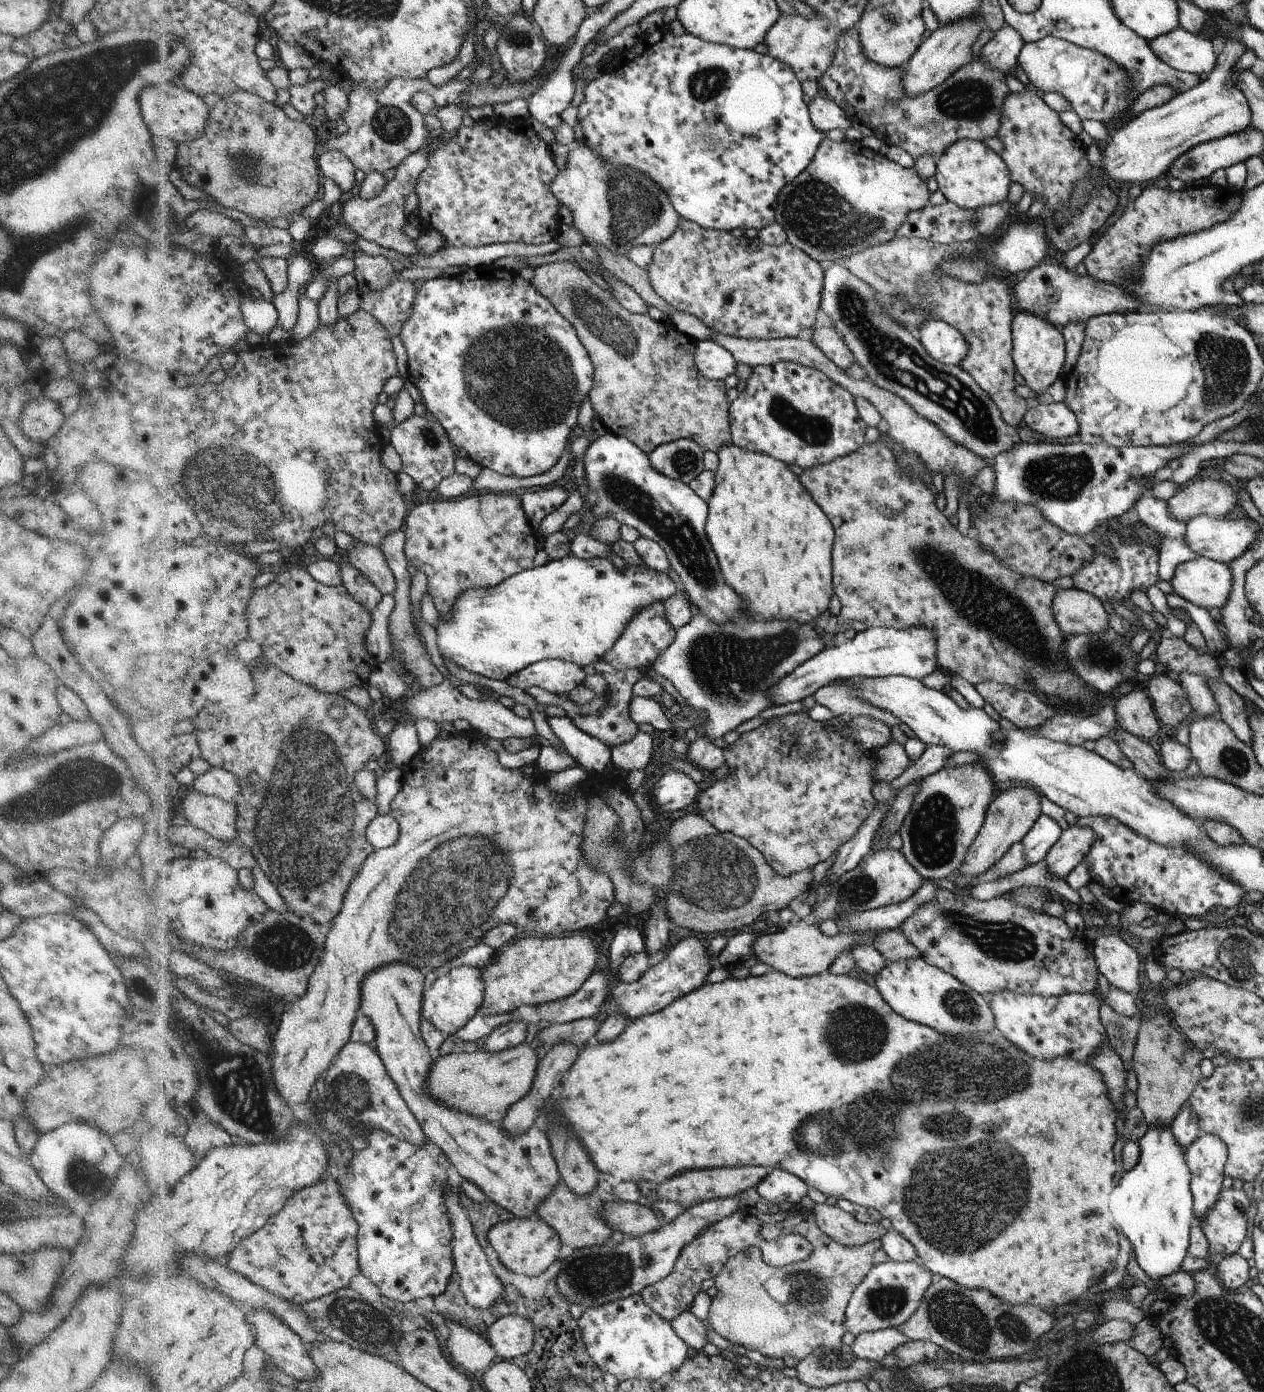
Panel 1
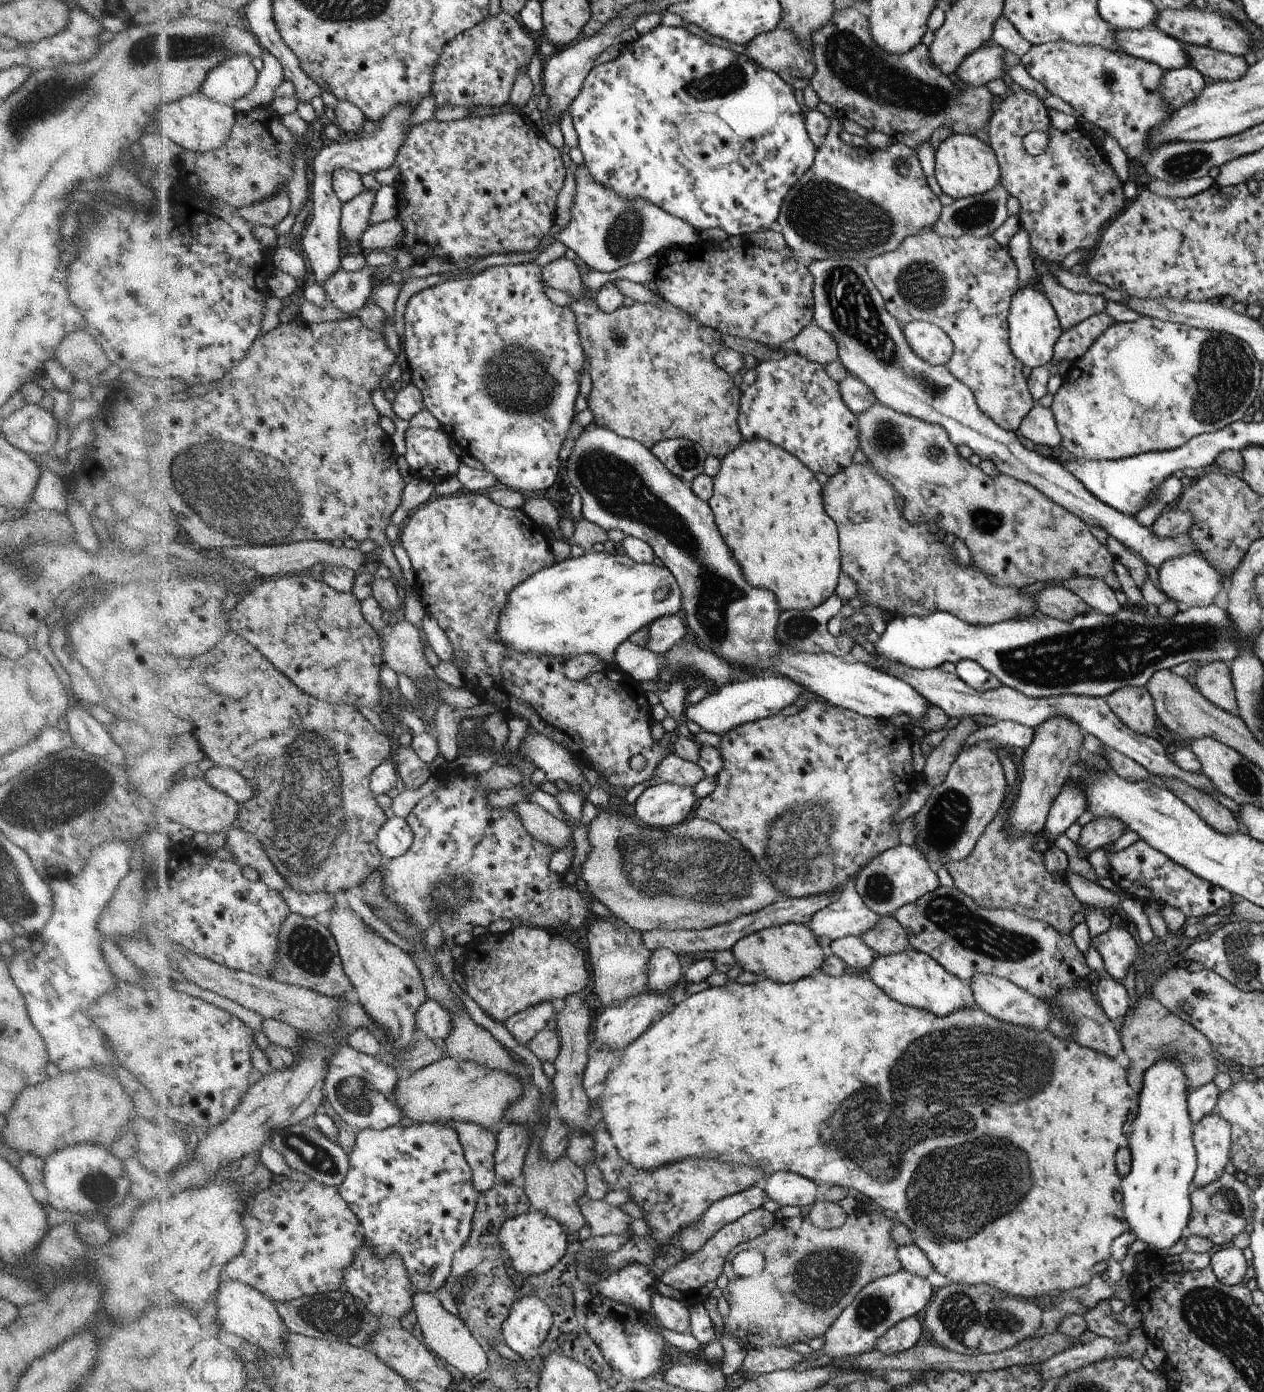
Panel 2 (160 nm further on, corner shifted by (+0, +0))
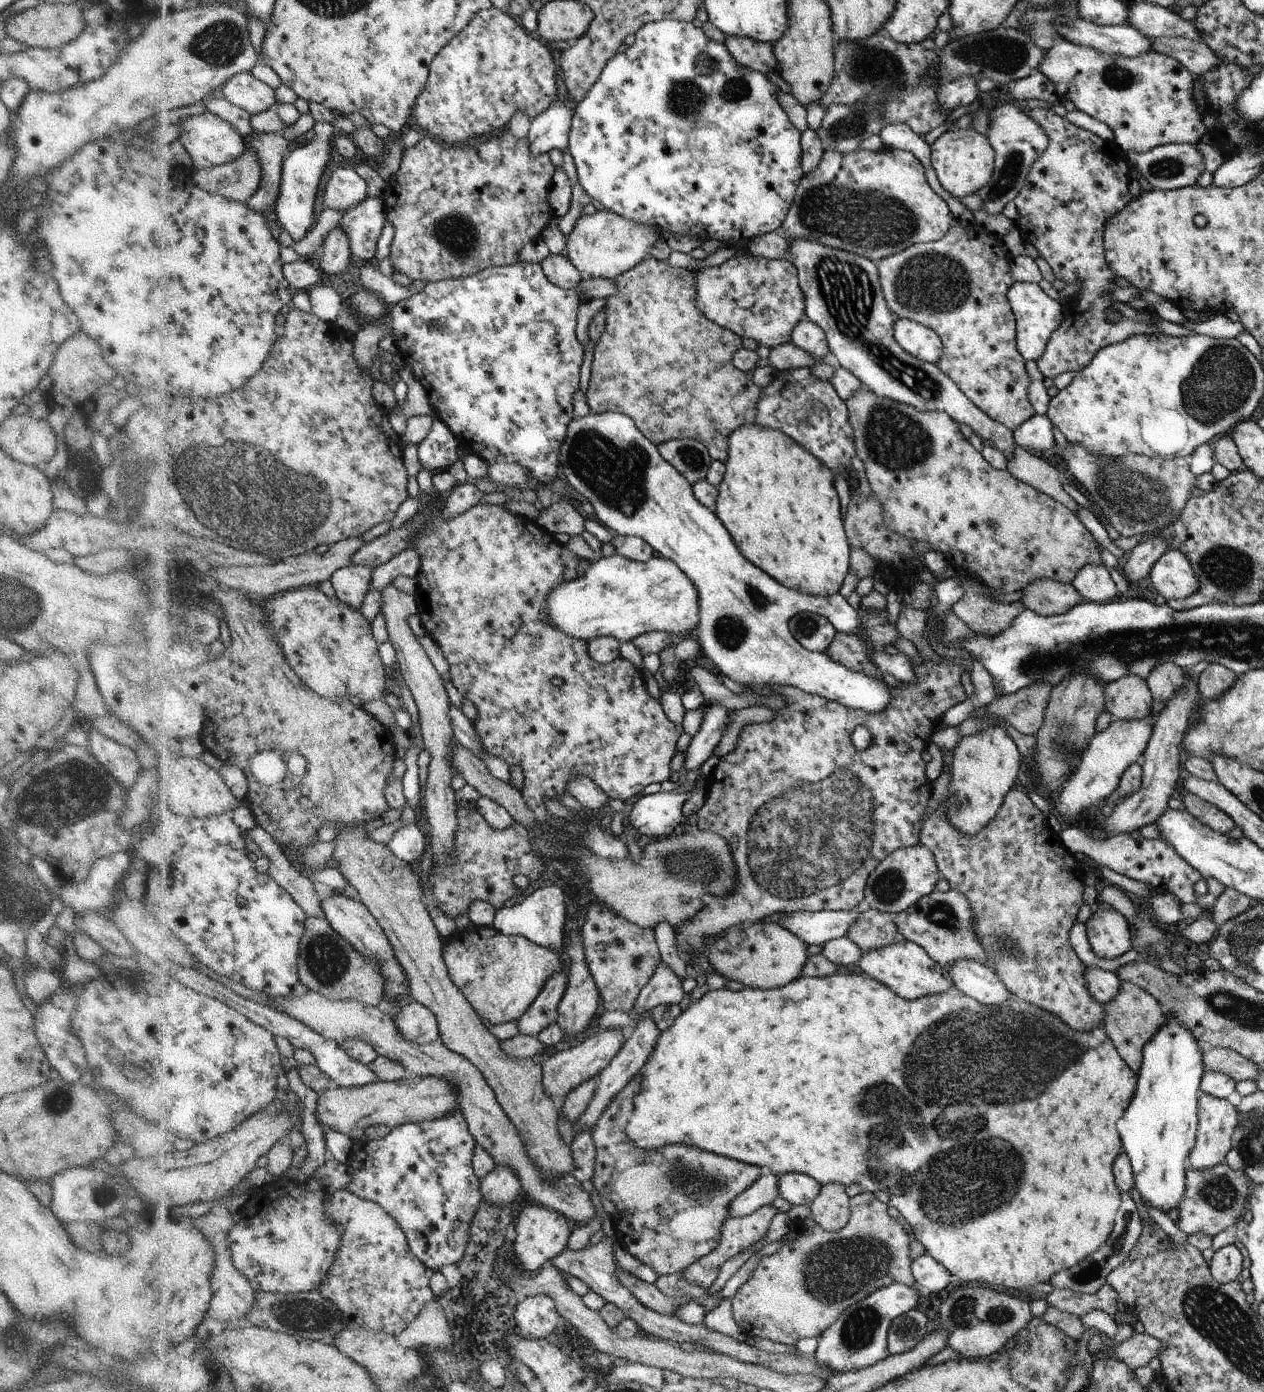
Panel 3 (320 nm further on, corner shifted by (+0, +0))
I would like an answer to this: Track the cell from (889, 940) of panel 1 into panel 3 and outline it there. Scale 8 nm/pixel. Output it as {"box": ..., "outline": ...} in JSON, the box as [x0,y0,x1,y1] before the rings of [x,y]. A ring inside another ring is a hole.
{"box":[846,908,900,954],"outline":[[[870,908],[868,912],[862,912],[856,918],[846,937],[850,938],[863,954],[866,951],[886,948],[888,944],[894,944],[900,938],[896,915]]]}

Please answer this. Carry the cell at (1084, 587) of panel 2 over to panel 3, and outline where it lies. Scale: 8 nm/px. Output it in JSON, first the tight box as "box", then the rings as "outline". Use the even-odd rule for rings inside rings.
{"box":[1071,564,1118,603],"outline":[[[1086,564],[1071,584],[1080,592],[1084,601],[1094,603],[1108,603],[1118,593],[1105,564]]]}

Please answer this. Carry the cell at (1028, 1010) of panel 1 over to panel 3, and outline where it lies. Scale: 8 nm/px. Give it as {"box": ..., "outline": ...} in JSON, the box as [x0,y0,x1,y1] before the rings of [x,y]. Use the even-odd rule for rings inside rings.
{"box":[948,960,1012,1006],"outline":[[[958,960],[948,970],[950,978],[954,980],[954,987],[980,1004],[1000,1006],[1012,996],[994,970],[976,960]]]}

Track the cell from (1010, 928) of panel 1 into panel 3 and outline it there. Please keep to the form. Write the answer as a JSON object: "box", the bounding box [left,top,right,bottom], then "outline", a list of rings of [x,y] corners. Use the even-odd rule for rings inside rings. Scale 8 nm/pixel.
{"box":[896,889,992,969],"outline":[[[951,889],[948,892],[936,890],[929,896],[922,896],[922,899],[918,900],[913,907],[896,914],[896,924],[901,938],[920,945],[937,964],[944,968],[949,969],[958,960],[976,960],[984,966],[992,966],[992,962],[988,962],[986,948],[982,948],[976,936],[973,909],[961,892]]]}

